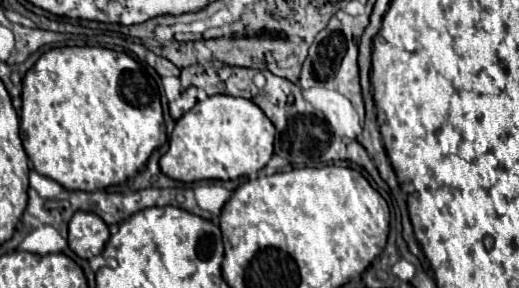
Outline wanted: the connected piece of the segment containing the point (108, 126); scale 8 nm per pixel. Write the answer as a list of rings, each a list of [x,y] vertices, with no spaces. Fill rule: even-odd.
[[[59,47],[59,49],[51,49],[47,53],[43,53],[39,57],[39,61],[33,65],[33,69],[25,75],[21,99],[23,99],[23,107],[21,107],[21,139],[23,139],[23,147],[27,151],[27,157],[29,157],[30,163],[33,163],[33,167],[35,167],[35,171],[39,175],[45,175],[45,177],[57,181],[65,189],[97,191],[97,189],[105,189],[105,187],[111,187],[111,185],[121,185],[129,177],[133,177],[139,171],[139,167],[143,167],[147,163],[149,155],[161,145],[163,113],[161,113],[159,89],[157,89],[155,81],[149,77],[147,69],[141,63],[137,63],[133,57],[123,53],[123,51],[113,51],[113,49],[105,49],[105,47]]]

